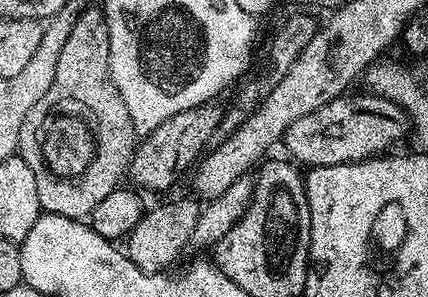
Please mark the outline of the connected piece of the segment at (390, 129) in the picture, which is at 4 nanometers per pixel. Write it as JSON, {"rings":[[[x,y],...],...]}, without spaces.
{"rings":[[[344,94],[342,96],[337,97],[335,100],[329,101],[325,106],[321,106],[317,110],[313,110],[309,114],[305,114],[305,118],[297,118],[297,122],[293,122],[293,126],[289,126],[289,130],[286,134],[283,135],[283,139],[281,141],[282,147],[287,147],[286,155],[290,157],[292,161],[296,165],[304,166],[303,164],[307,164],[306,167],[308,169],[313,168],[324,168],[325,166],[337,166],[338,164],[352,164],[355,160],[369,160],[380,154],[386,153],[388,151],[387,148],[390,144],[395,144],[399,139],[402,138],[403,135],[408,135],[409,132],[409,117],[403,109],[397,107],[393,102],[389,102],[388,100],[383,99],[382,96],[377,96],[374,94],[366,94],[367,96],[351,96],[352,94]]]}

